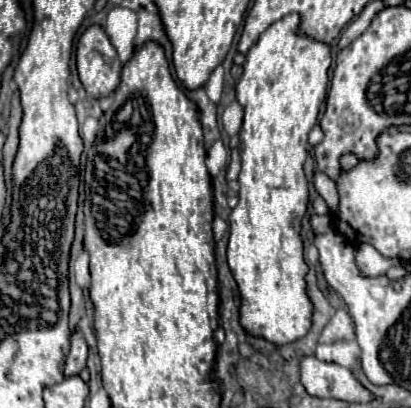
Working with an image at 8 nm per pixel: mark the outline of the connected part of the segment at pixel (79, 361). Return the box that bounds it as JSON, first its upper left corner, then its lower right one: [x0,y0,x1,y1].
[65,327,87,375]

